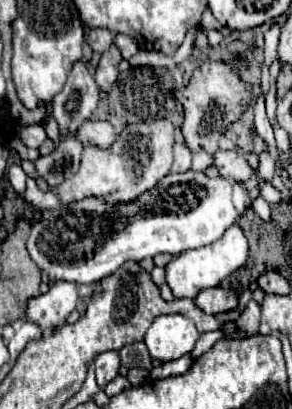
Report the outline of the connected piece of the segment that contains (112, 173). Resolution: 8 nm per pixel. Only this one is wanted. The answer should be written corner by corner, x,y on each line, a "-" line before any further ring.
168,118
130,124
106,150
100,150
98,146
84,146
78,172
60,184
56,194
60,196
62,204
70,204
88,196
100,196
110,202
136,200
142,192
154,188
156,182
170,172
172,146
174,124

